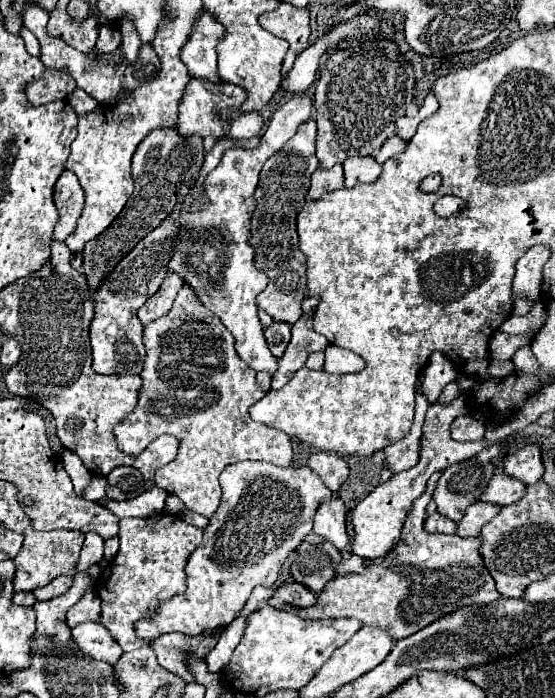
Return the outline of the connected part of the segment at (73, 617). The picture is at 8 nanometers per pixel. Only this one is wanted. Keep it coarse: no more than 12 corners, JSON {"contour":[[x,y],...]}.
{"contour":[[94,586],[66,612],[68,624],[96,622],[100,602]]}

